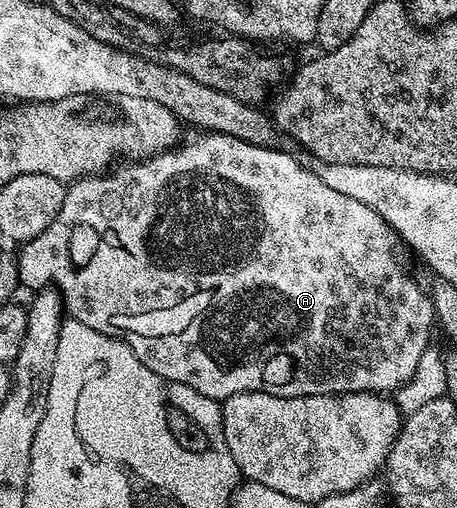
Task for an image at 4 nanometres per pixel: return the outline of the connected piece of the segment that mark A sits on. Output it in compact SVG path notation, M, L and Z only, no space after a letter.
M196 133L196 136L194 136L194 137L193 137L193 139L192 139L192 140L190 140L190 141L189 141L189 143L187 143L187 141L184 141L184 142L181 142L181 143L180 143L180 144L179 144L179 145L177 145L177 146L175 146L175 147L173 147L173 148L172 148L172 150L171 150L171 151L163 151L163 153L161 153L161 154L160 154L160 155L151 155L151 156L150 156L150 158L149 158L149 159L142 159L142 160L139 160L139 161L131 161L131 162L132 162L132 163L128 163L128 164L126 164L126 165L125 165L125 167L120 167L120 168L118 168L118 167L119 167L119 166L117 166L117 167L116 167L116 168L115 168L115 169L112 169L112 170L109 170L109 171L108 171L108 172L107 172L107 173L105 173L105 174L102 174L102 175L89 175L89 176L88 176L88 178L87 178L87 179L77 179L77 180L76 180L76 182L75 182L75 183L73 183L73 184L71 184L71 186L69 186L69 187L68 187L68 188L67 188L67 190L65 190L65 192L64 192L64 200L63 200L63 201L62 201L62 209L58 209L58 217L54 217L54 221L50 221L50 225L49 225L49 226L48 226L48 227L47 227L47 228L46 228L46 229L45 229L45 231L44 231L44 232L42 232L42 233L41 233L41 234L40 234L40 235L39 235L39 236L38 236L38 237L34 237L34 238L33 238L33 239L32 239L32 240L30 240L30 242L28 242L28 243L25 243L25 244L23 244L23 246L21 246L21 247L20 247L20 248L19 248L19 251L20 251L20 259L19 259L19 258L18 258L18 279L19 279L19 282L20 282L20 283L21 283L21 284L23 284L23 286L24 286L24 283L25 283L25 285L26 285L26 286L28 286L28 287L32 287L32 288L31 288L31 289L43 289L43 288L45 288L45 287L47 287L47 286L49 286L49 285L51 285L51 286L53 286L53 287L55 287L55 288L56 288L56 290L57 290L57 291L59 291L59 292L60 292L60 295L61 295L61 296L62 296L62 298L64 298L64 309L65 309L65 312L67 312L67 314L68 314L68 315L69 315L69 316L71 316L71 318L74 318L74 319L77 319L77 320L78 320L78 321L82 321L82 325L90 325L90 329L98 329L98 333L106 333L106 337L110 337L110 338L111 338L111 339L117 339L117 340L118 340L118 341L122 341L122 342L123 342L123 343L124 343L124 344L125 344L125 345L126 345L126 346L127 346L127 347L129 347L129 349L131 349L131 350L132 350L132 352L133 352L133 353L134 353L134 357L138 357L138 361L142 361L142 365L146 365L146 369L150 369L150 370L151 370L151 371L152 371L152 372L153 372L153 373L155 373L155 374L156 374L156 376L157 376L157 377L159 377L159 379L163 379L163 380L165 380L165 381L167 381L167 382L168 382L168 383L169 383L169 384L171 384L171 383L181 383L181 384L182 384L182 385L186 385L186 386L188 386L188 387L189 387L189 388L190 388L190 389L194 389L194 390L197 390L197 391L198 391L198 393L200 393L200 394L204 394L204 395L205 395L205 397L206 397L206 398L210 398L210 399L214 399L214 400L217 400L217 401L223 401L223 400L225 400L225 399L229 399L229 398L230 398L230 397L231 397L231 395L237 395L237 394L238 394L238 393L246 393L246 392L247 392L247 391L261 391L261 392L262 392L262 393L270 393L270 394L271 394L271 395L277 395L277 396L278 396L278 397L306 397L306 396L307 396L307 395L354 395L354 394L356 394L356 392L357 392L357 391L367 391L367 392L369 392L369 393L395 393L395 392L397 392L397 391L398 391L398 390L399 390L399 388L400 388L400 387L404 387L404 386L406 386L406 384L407 384L407 383L408 383L408 382L410 382L410 381L411 381L411 379L412 379L412 378L413 378L413 377L414 377L414 375L415 375L415 370L416 370L416 369L418 369L418 365L419 365L419 362L420 362L420 361L422 361L422 355L423 355L423 354L424 354L424 353L426 353L426 351L427 351L427 349L428 349L428 347L429 347L429 346L430 346L430 344L431 344L431 343L432 343L432 342L433 342L433 339L432 339L432 327L433 327L433 331L434 331L434 324L435 324L435 323L436 323L436 322L437 322L437 318L436 318L436 310L434 310L434 308L433 308L433 307L432 307L432 296L431 296L431 294L429 294L429 292L428 292L428 291L427 291L427 290L425 290L425 288L424 288L424 291L423 291L423 289L422 289L422 288L420 288L420 287L419 287L419 285L418 285L418 284L416 284L416 279L415 279L415 277L414 277L414 276L412 276L412 275L411 275L411 273L410 273L410 272L408 272L408 267L407 267L407 265L406 265L406 264L404 264L404 259L403 259L403 257L402 257L402 256L400 256L400 249L401 249L401 251L402 251L402 242L401 242L401 240L400 240L400 236L399 236L399 235L397 235L397 234L396 234L396 230L395 230L395 229L393 229L393 228L392 228L392 227L391 227L391 225L390 225L390 224L388 224L388 223L387 223L387 222L386 222L386 221L382 221L382 217L378 217L378 213L377 213L377 212L376 212L376 211L375 211L375 210L374 210L374 209L370 209L370 205L362 205L362 201L354 201L354 197L346 197L346 193L338 193L338 192L337 192L337 191L336 191L336 190L334 190L334 189L330 189L330 185L325 185L325 183L323 183L323 181L322 181L322 180L321 180L321 179L319 179L319 177L317 177L317 175L316 175L316 174L314 174L314 173L313 173L313 172L312 172L312 171L311 171L311 170L310 170L310 169L304 169L304 168L303 168L303 167L302 167L302 165L300 165L300 164L299 164L299 161L298 161L298 159L297 159L297 156L296 156L296 155L295 155L295 154L288 154L288 153L286 153L286 152L282 152L282 151L276 151L276 150L275 150L275 149L274 149L274 148L260 148L260 147L259 147L259 146L258 146L258 145L252 145L252 144L248 144L248 143L247 143L247 142L246 142L246 141L242 141L242 140L241 140L241 139L239 139L239 138L238 138L238 137L230 137L230 136L229 136L229 135L218 135L218 134L215 134L215 133Z

